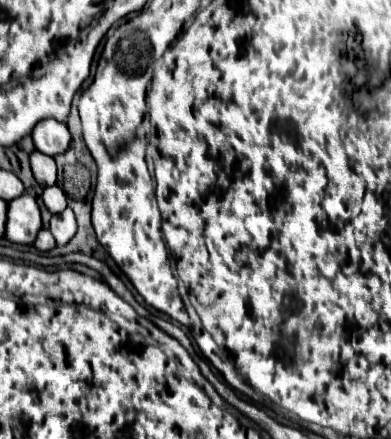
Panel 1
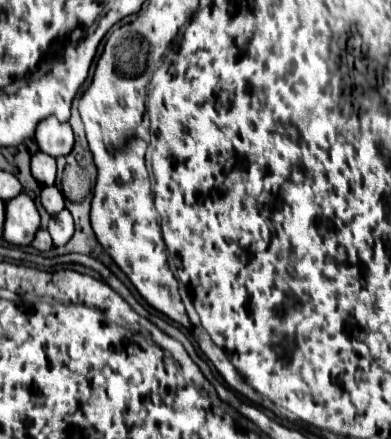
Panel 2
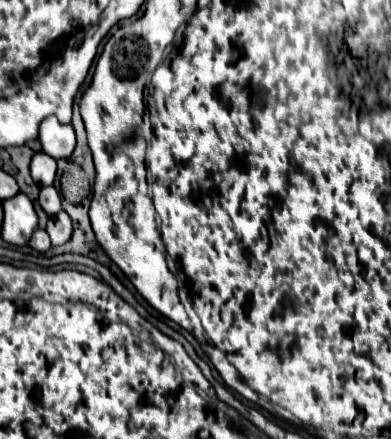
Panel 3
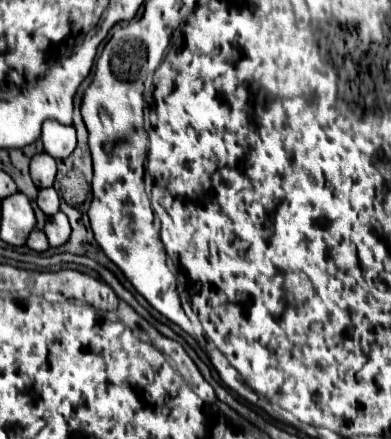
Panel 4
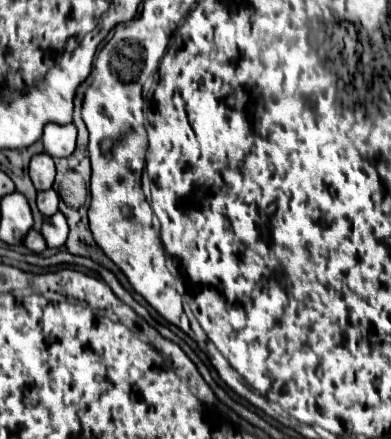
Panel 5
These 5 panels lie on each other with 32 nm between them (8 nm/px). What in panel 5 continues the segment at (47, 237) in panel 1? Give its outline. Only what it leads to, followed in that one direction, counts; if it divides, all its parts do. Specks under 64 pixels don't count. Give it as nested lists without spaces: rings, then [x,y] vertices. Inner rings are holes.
[[[28,230],[28,234],[24,236],[22,244],[24,244],[28,250],[36,252],[36,254],[40,254],[42,250],[46,250],[46,242],[44,242],[44,238],[42,238],[42,234],[40,234],[38,230]]]

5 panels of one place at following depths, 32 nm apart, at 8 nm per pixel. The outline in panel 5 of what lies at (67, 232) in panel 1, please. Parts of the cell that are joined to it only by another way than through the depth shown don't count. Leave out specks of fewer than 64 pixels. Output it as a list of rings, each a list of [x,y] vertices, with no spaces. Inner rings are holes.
[[[56,212],[54,216],[46,218],[42,228],[40,228],[40,234],[44,236],[48,248],[60,248],[64,246],[66,238],[68,238],[68,224],[66,224],[66,218]]]

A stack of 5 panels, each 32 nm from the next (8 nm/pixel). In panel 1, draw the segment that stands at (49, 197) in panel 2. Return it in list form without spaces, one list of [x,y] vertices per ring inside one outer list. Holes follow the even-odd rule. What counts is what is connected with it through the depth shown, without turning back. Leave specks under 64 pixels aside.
[[[57,185],[44,189],[41,198],[44,206],[46,206],[52,214],[60,214],[60,212],[66,208],[66,202],[68,202],[66,194],[64,194],[62,188]]]

